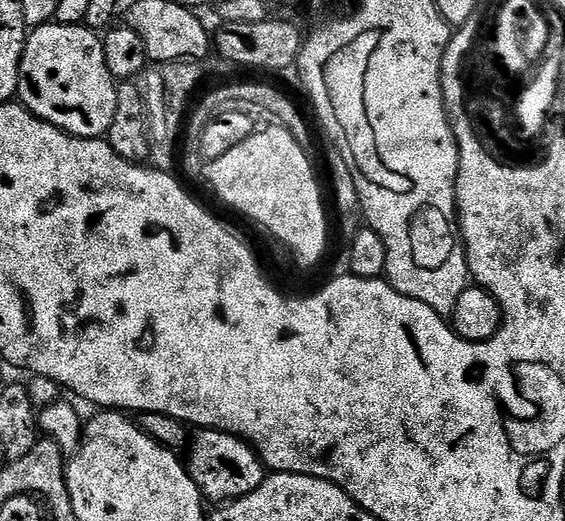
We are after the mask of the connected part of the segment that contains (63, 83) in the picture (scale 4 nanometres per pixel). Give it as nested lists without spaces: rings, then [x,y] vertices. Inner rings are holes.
[[[49,22],[27,33],[16,90],[19,103],[38,119],[45,120],[69,136],[79,136],[81,140],[107,137],[110,122],[114,122],[114,110],[118,110],[117,87],[118,81],[110,74],[110,70],[106,70],[103,39],[84,24]]]

